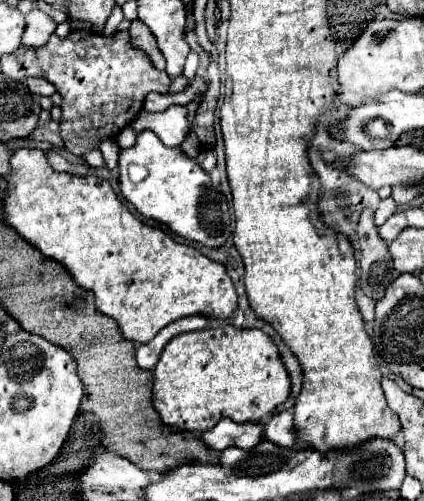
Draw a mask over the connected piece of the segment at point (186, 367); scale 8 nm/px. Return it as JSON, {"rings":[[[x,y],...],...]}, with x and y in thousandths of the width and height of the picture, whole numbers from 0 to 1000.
{"rings":[[[545,645],[408,673],[366,729],[366,816],[384,844],[479,864],[526,832],[554,844],[625,840],[686,788],[686,752],[658,697],[616,657],[559,657]]]}

